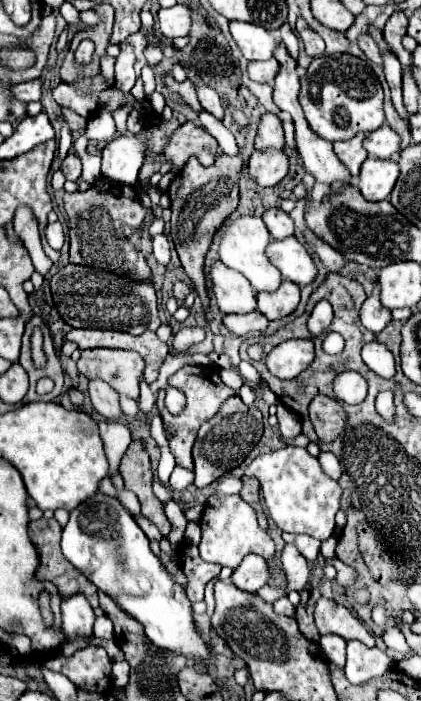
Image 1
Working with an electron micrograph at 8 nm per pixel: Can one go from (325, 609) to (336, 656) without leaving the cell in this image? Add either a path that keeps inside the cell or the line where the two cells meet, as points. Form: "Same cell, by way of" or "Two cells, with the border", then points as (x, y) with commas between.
Two cells, with the border (321, 636), (334, 634), (339, 635), (342, 639), (345, 639), (347, 641)

